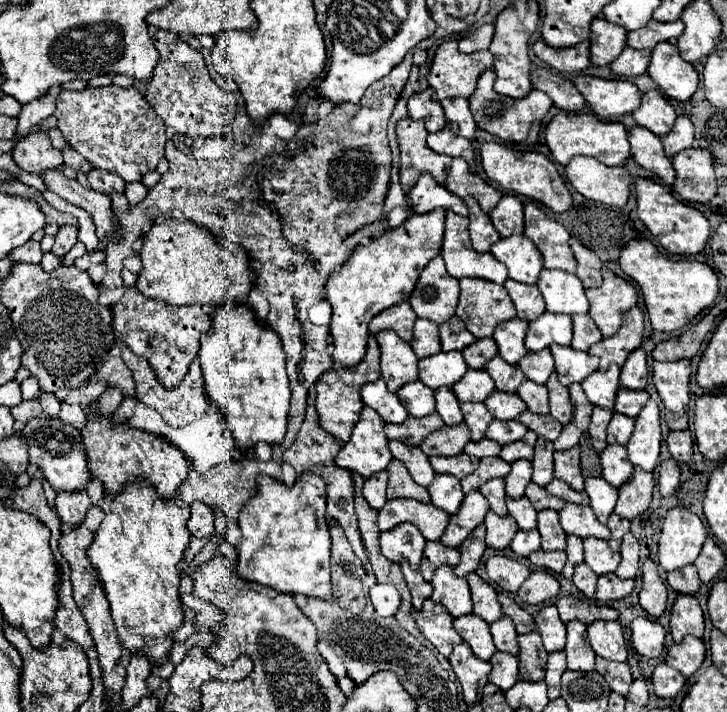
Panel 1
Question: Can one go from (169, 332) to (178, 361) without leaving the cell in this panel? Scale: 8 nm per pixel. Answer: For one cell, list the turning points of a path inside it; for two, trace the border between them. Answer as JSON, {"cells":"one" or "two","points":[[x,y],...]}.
{"cells":"one","points":[[172,347]]}

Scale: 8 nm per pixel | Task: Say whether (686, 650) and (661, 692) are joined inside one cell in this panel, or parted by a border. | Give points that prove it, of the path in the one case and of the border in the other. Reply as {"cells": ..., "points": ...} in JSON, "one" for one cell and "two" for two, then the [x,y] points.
{"cells":"two","points":[[665,661],[666,664],[669,664],[673,669],[678,670],[678,672],[681,672],[687,679]]}

